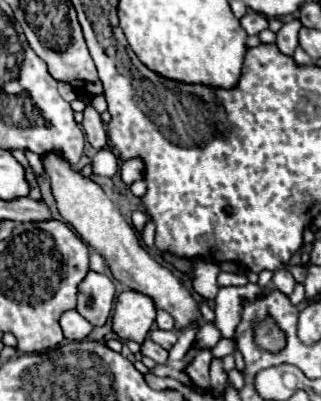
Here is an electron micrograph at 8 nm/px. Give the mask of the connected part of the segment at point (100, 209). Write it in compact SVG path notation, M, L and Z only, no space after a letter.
M48 154L42 158L42 162L48 172L52 192L54 192L54 198L56 198L56 204L58 204L58 210L64 222L70 224L76 230L76 234L106 260L114 278L120 280L126 288L148 294L154 300L156 308L164 308L166 312L174 316L178 330L196 322L200 318L200 312L198 312L198 306L192 294L184 288L184 284L168 268L158 264L144 250L136 232L122 218L118 208L108 200L104 190L90 178L84 178L78 172L74 172L58 154Z

